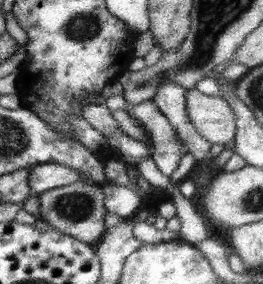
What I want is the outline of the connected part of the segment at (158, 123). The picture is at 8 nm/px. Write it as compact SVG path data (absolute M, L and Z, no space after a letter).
M152 100L136 104L135 107L125 107L125 110L129 110L128 114L142 122L151 143L150 155L154 164L160 173L170 176L178 166L184 148L168 119L157 110Z

